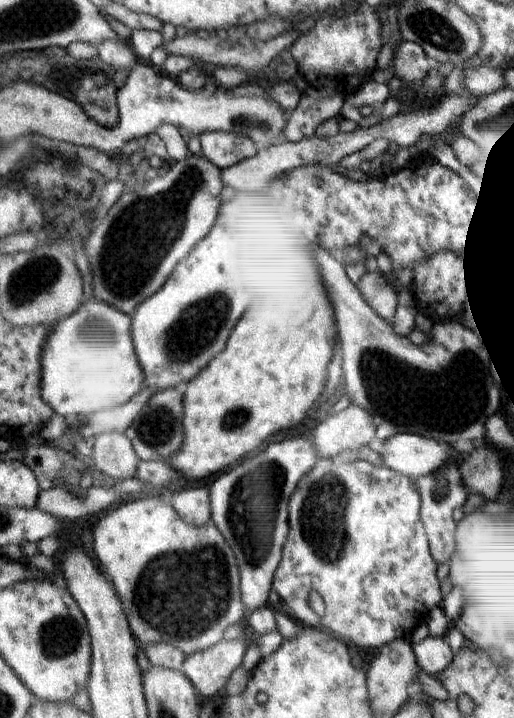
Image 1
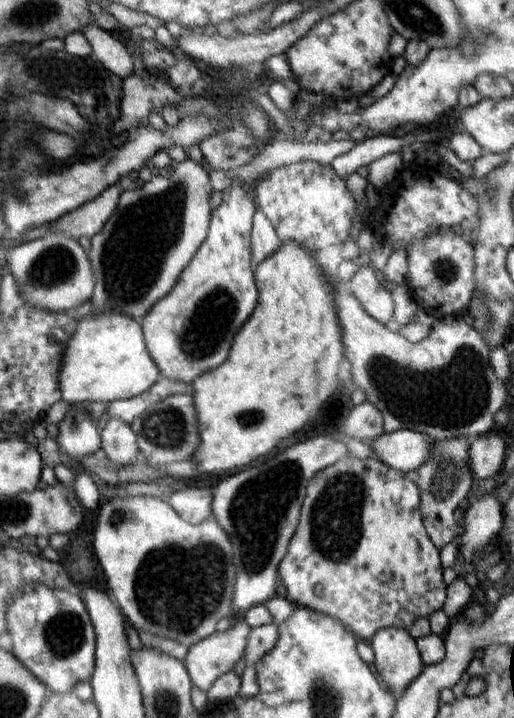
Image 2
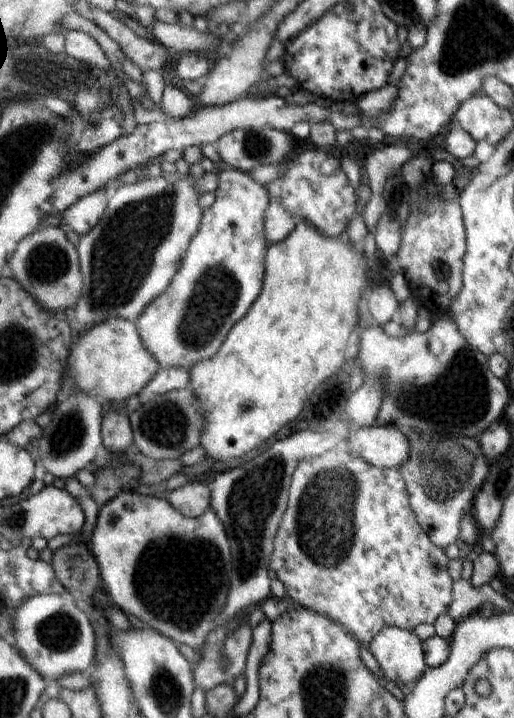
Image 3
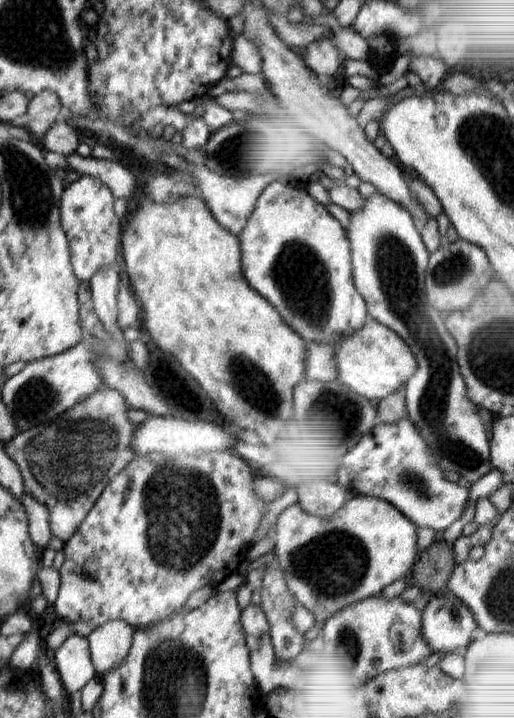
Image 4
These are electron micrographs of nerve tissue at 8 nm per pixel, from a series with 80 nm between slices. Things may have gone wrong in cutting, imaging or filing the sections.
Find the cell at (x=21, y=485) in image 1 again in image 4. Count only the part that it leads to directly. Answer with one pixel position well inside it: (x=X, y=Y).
(x=512, y=454)

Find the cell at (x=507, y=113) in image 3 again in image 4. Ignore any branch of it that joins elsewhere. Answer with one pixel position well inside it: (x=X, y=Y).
(x=41, y=113)

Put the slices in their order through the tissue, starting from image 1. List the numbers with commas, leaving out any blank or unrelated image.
1, 2, 3, 4

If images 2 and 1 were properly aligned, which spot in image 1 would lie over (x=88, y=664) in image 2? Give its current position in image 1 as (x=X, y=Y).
(x=84, y=664)

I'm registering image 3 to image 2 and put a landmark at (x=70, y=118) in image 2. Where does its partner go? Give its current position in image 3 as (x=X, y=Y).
(x=69, y=119)

